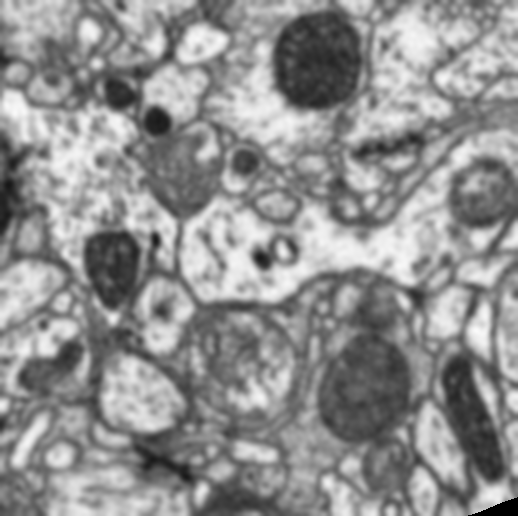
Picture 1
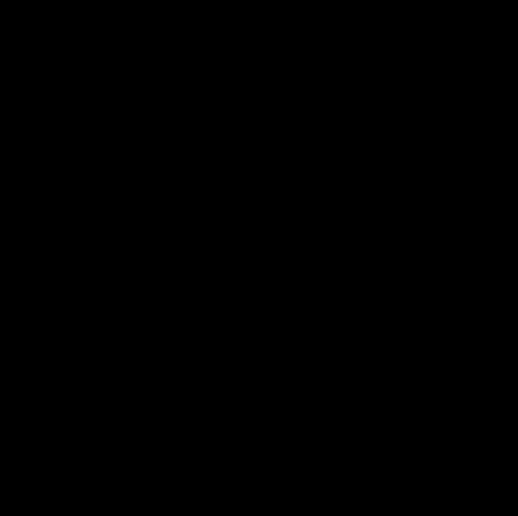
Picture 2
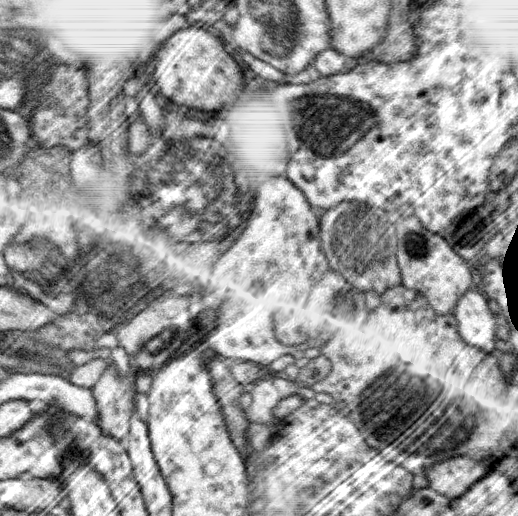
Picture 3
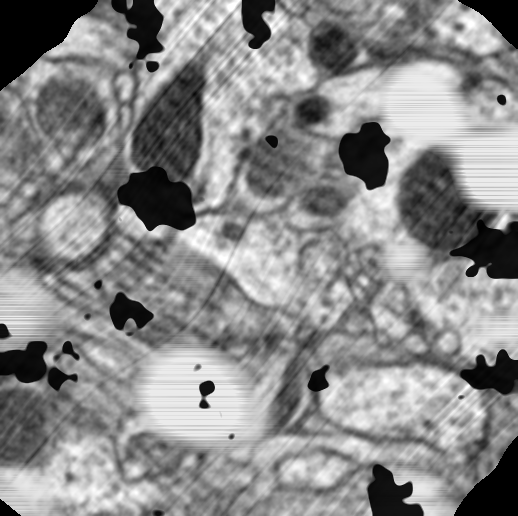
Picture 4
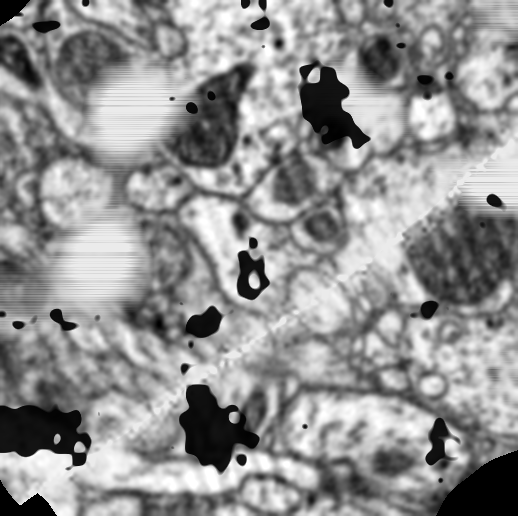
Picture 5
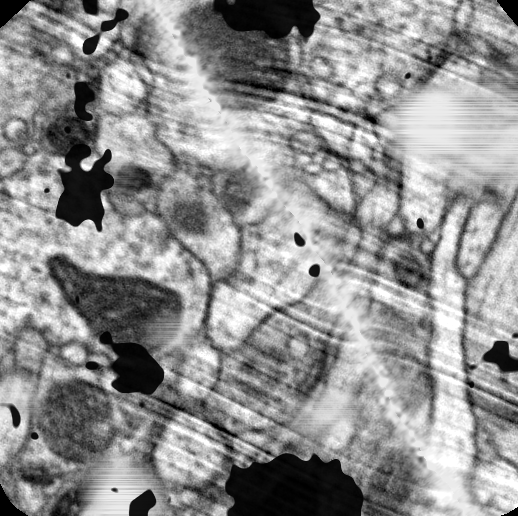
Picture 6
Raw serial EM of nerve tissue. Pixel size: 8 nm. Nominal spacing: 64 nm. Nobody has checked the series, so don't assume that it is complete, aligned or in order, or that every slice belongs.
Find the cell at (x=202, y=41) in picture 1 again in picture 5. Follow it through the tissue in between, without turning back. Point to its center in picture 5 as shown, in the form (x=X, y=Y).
(x=432, y=116)

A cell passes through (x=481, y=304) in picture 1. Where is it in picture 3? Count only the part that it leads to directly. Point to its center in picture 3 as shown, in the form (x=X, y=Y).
(x=69, y=398)

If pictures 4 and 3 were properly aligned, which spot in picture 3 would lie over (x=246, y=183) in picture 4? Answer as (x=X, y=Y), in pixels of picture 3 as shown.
(x=337, y=216)

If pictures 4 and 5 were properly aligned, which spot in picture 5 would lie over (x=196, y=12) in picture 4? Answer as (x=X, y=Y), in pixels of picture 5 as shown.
(x=243, y=33)

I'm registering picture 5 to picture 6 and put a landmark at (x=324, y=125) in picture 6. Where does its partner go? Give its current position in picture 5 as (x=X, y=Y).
(x=394, y=316)

